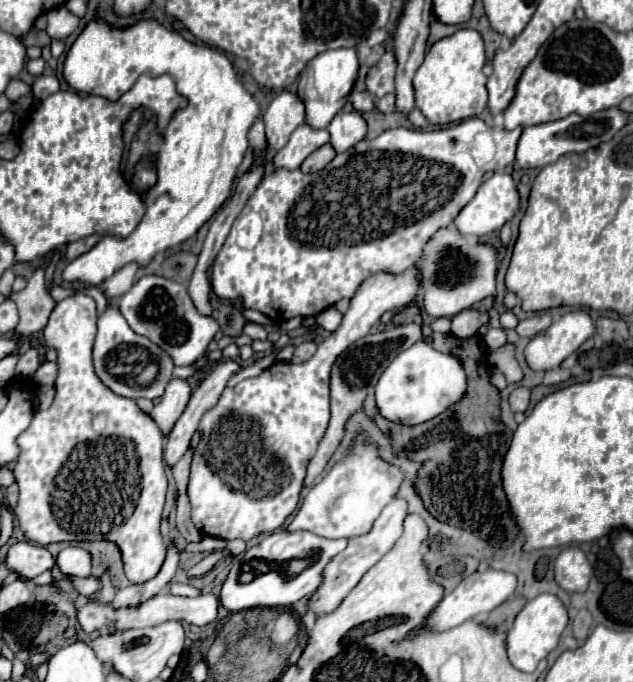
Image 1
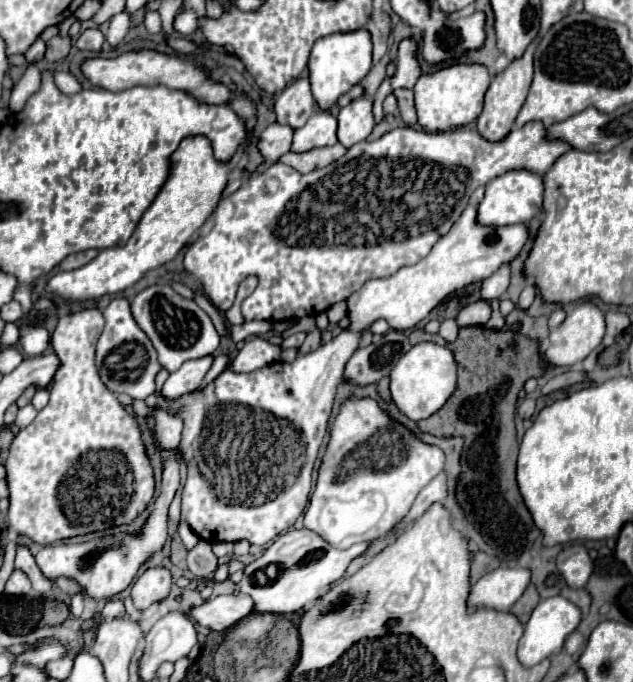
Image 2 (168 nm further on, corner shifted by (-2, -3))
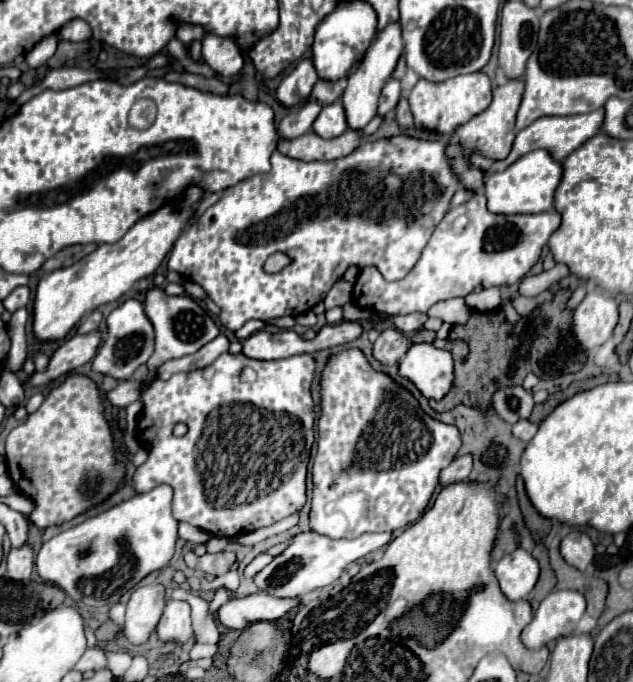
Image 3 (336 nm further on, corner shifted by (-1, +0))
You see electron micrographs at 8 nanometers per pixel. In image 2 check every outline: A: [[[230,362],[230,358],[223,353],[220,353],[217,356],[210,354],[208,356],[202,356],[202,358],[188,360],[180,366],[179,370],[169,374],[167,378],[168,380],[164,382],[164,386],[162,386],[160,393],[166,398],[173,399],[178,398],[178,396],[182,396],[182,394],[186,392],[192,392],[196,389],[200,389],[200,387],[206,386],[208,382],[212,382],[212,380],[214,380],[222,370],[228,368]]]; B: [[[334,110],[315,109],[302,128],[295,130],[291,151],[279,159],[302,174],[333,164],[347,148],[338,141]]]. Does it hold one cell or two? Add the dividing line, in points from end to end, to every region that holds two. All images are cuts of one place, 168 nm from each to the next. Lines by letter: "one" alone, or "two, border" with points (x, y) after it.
A: two, border (215, 356), (203, 376), (202, 386)
B: two, border (338, 141), (332, 145), (312, 147), (301, 152), (290, 151)

